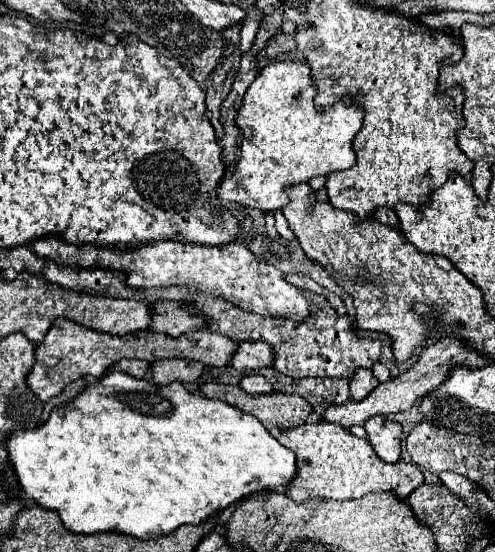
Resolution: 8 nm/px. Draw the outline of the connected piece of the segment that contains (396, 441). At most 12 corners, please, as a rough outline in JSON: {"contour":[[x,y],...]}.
{"contour":[[383,415],[365,423],[379,459],[399,461],[401,423]]}

